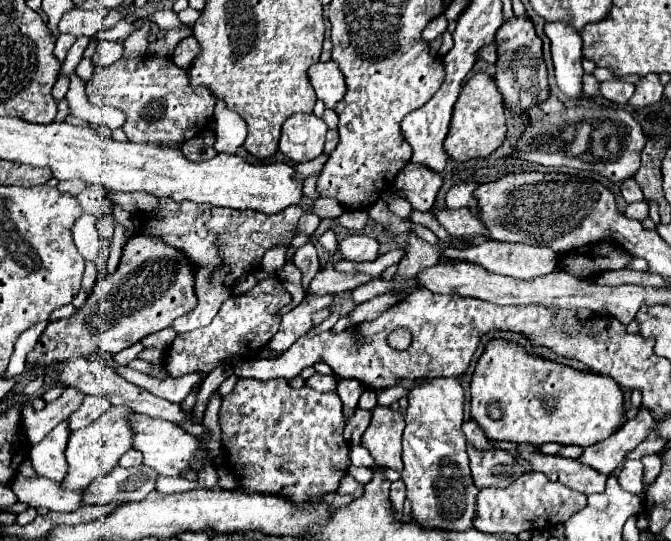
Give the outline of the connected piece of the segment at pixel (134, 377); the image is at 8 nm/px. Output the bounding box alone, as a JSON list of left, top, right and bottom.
[115,366,201,404]

